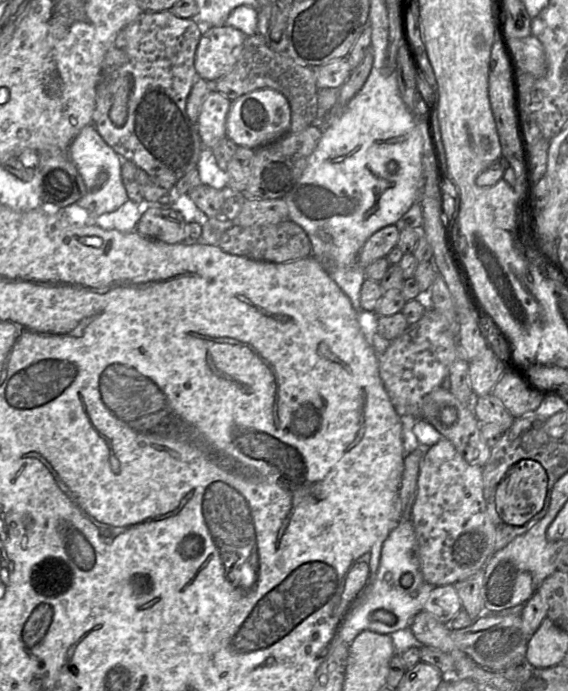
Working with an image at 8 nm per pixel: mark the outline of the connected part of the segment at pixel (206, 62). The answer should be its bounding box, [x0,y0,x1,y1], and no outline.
[195,25,246,81]

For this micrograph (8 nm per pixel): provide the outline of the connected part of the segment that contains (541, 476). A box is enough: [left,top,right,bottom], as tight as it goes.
[494,459,547,526]

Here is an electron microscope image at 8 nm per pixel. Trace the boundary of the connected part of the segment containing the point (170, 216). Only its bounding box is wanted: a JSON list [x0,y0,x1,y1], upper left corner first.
[136,206,188,244]

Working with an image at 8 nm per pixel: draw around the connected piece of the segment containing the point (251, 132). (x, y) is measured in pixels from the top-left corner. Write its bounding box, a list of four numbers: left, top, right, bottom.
[226,89,291,149]

